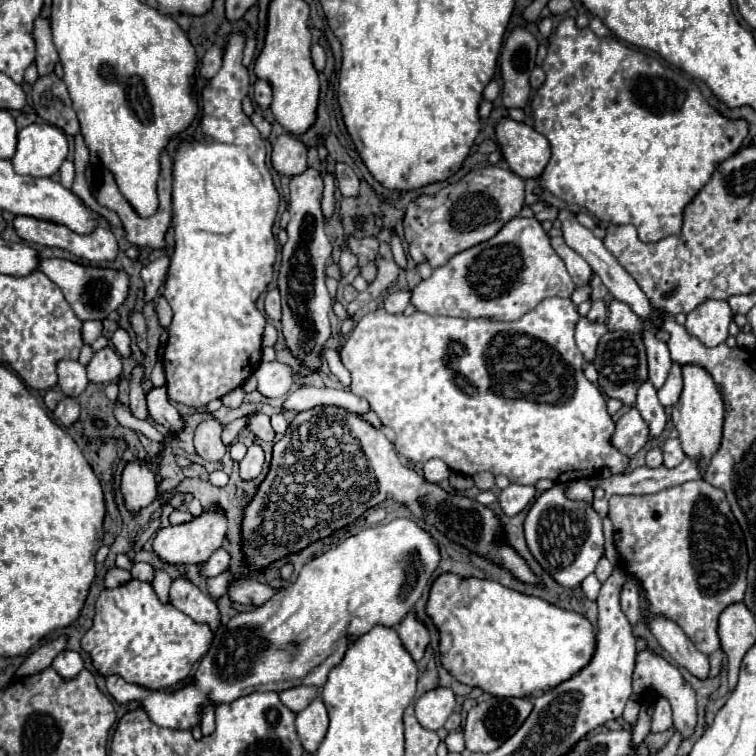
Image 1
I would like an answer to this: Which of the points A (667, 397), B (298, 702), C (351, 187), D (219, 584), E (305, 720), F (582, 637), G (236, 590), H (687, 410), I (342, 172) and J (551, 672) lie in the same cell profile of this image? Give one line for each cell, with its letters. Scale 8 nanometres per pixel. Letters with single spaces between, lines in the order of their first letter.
A
B
C I
D
E
F J
G
H

